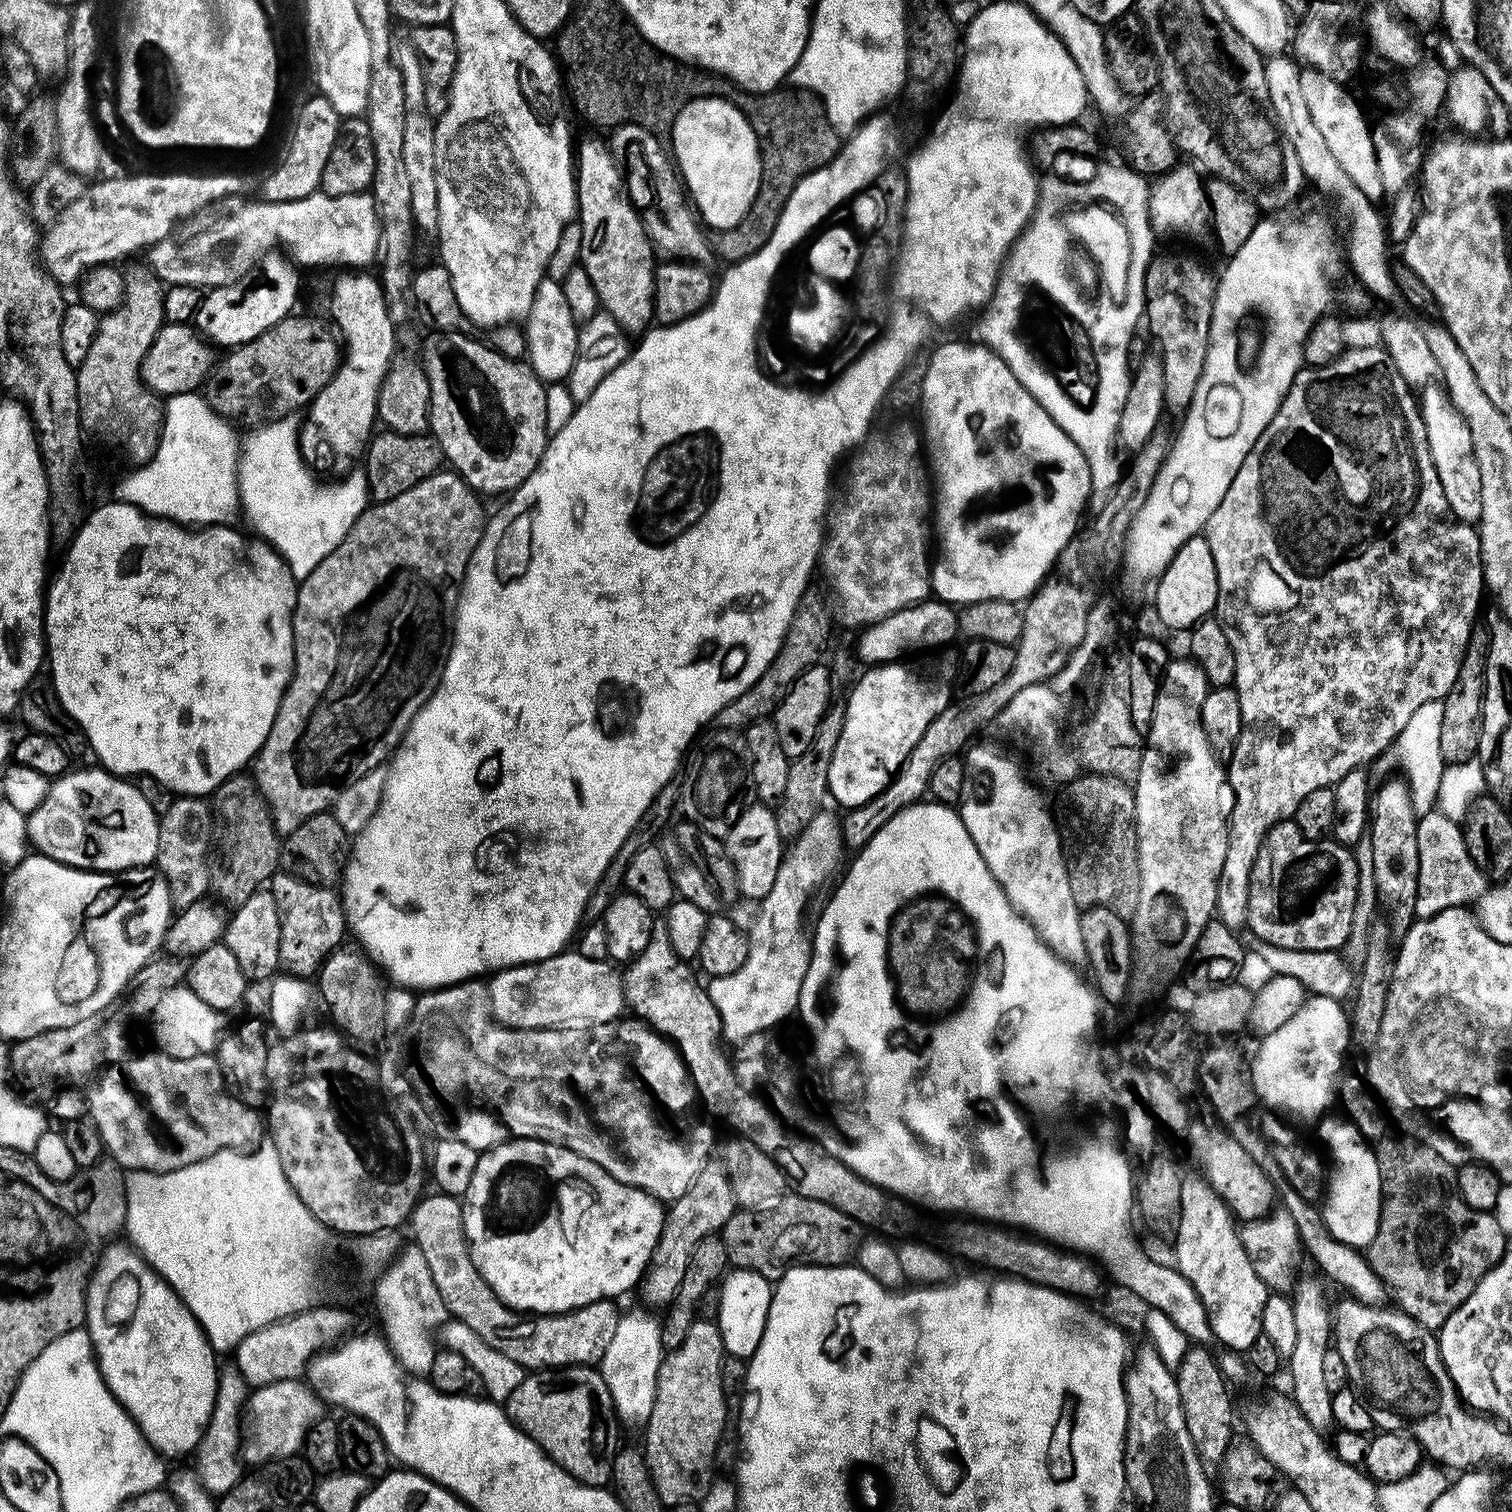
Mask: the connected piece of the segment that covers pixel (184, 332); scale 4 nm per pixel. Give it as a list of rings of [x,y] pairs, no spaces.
[[[165,323],[156,335],[144,361],[140,364],[140,379],[158,396],[177,396],[197,391],[208,379],[214,363],[213,345],[197,334],[188,324]]]

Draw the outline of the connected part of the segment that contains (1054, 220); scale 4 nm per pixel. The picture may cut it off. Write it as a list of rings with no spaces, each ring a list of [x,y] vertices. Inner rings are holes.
[[[1106,164],[1106,165],[1104,165],[1104,166],[1102,166],[1102,167],[1100,167],[1100,168],[1099,168],[1099,169],[1098,169],[1098,170],[1097,170],[1097,171],[1096,171],[1096,172],[1095,172],[1095,174],[1094,174],[1094,176],[1093,176],[1093,177],[1092,177],[1092,178],[1091,178],[1091,179],[1090,179],[1090,180],[1089,180],[1089,181],[1088,181],[1088,182],[1087,182],[1087,183],[1086,183],[1086,182],[1082,182],[1082,183],[1080,183],[1080,184],[1074,184],[1074,183],[1072,183],[1072,182],[1068,182],[1068,181],[1066,181],[1066,180],[1055,180],[1055,178],[1054,178],[1054,177],[1052,177],[1052,176],[1046,176],[1046,177],[1044,177],[1044,175],[1043,175],[1043,176],[1042,176],[1042,177],[1041,177],[1041,178],[1040,178],[1040,179],[1039,179],[1039,182],[1038,182],[1038,183],[1037,183],[1037,203],[1036,203],[1036,209],[1035,209],[1035,211],[1034,211],[1034,212],[1033,212],[1033,217],[1032,217],[1032,219],[1031,219],[1031,221],[1030,221],[1030,223],[1029,223],[1029,225],[1028,225],[1028,226],[1027,226],[1027,228],[1025,228],[1025,229],[1024,229],[1024,230],[1023,230],[1023,231],[1022,231],[1022,232],[1021,232],[1021,236],[1020,236],[1020,237],[1019,237],[1019,239],[1017,239],[1017,240],[1016,240],[1016,241],[1015,241],[1015,243],[1014,243],[1014,244],[1013,244],[1013,245],[1012,245],[1012,249],[1011,249],[1011,251],[1010,251],[1010,252],[1009,252],[1009,254],[1008,254],[1008,256],[1007,256],[1007,258],[1006,258],[1006,263],[1005,263],[1005,265],[1004,265],[1004,267],[1003,267],[1003,269],[1002,269],[1002,271],[1001,271],[1001,273],[1000,273],[1000,279],[999,279],[999,281],[998,281],[998,283],[997,283],[997,286],[996,286],[996,293],[995,293],[995,294],[993,294],[993,296],[992,296],[992,299],[991,299],[991,301],[990,301],[990,303],[989,303],[989,304],[988,304],[988,305],[987,305],[987,308],[986,308],[986,311],[985,311],[985,312],[984,312],[984,313],[983,313],[983,315],[984,315],[984,314],[985,314],[985,316],[984,316],[984,321],[982,321],[982,322],[981,322],[981,324],[980,324],[980,336],[981,336],[981,338],[979,338],[979,339],[980,339],[980,340],[981,340],[981,341],[983,341],[983,343],[984,343],[984,344],[985,344],[985,345],[987,345],[987,346],[988,346],[988,348],[990,348],[990,349],[992,349],[992,351],[993,351],[993,352],[996,352],[996,353],[997,353],[997,355],[999,355],[999,356],[1000,356],[1000,357],[1001,357],[1001,359],[1003,359],[1003,360],[1004,360],[1004,361],[1005,361],[1005,362],[1006,362],[1006,366],[1007,366],[1007,367],[1008,367],[1008,369],[1010,369],[1010,370],[1011,370],[1011,372],[1012,372],[1012,373],[1014,373],[1014,374],[1015,374],[1015,375],[1016,375],[1016,377],[1017,377],[1017,378],[1018,378],[1018,382],[1019,382],[1019,383],[1020,383],[1020,384],[1021,384],[1021,386],[1022,386],[1022,387],[1023,387],[1023,388],[1024,388],[1024,389],[1025,389],[1025,390],[1026,390],[1026,391],[1028,391],[1028,393],[1030,393],[1030,395],[1031,395],[1031,396],[1033,396],[1033,398],[1035,398],[1035,400],[1036,400],[1036,401],[1037,401],[1037,402],[1039,402],[1039,403],[1040,403],[1040,405],[1041,405],[1041,406],[1043,406],[1043,407],[1044,407],[1044,409],[1045,409],[1045,410],[1046,410],[1046,414],[1050,414],[1050,418],[1051,418],[1051,419],[1052,419],[1052,420],[1053,420],[1053,421],[1054,421],[1054,423],[1055,423],[1055,424],[1056,424],[1056,425],[1058,425],[1058,426],[1059,426],[1059,427],[1060,427],[1060,428],[1061,428],[1061,430],[1062,430],[1062,431],[1063,431],[1063,432],[1065,432],[1065,433],[1066,433],[1066,435],[1068,435],[1068,437],[1069,437],[1069,438],[1070,438],[1070,439],[1071,439],[1071,440],[1072,440],[1072,441],[1073,441],[1073,442],[1074,442],[1074,446],[1078,446],[1078,450],[1082,450],[1082,454],[1083,454],[1083,455],[1084,455],[1084,457],[1085,457],[1085,458],[1086,458],[1086,462],[1087,462],[1087,463],[1088,463],[1088,465],[1089,465],[1089,466],[1090,466],[1090,478],[1091,478],[1091,479],[1092,479],[1092,496],[1093,496],[1093,497],[1096,497],[1096,498],[1098,498],[1098,496],[1100,496],[1100,497],[1099,497],[1099,498],[1104,498],[1104,497],[1107,497],[1107,496],[1108,496],[1108,495],[1109,495],[1109,493],[1111,493],[1111,491],[1112,491],[1112,489],[1113,489],[1113,488],[1115,488],[1115,487],[1116,487],[1116,485],[1117,485],[1117,484],[1118,484],[1118,483],[1119,483],[1119,480],[1120,480],[1120,479],[1121,479],[1121,476],[1122,476],[1122,464],[1121,464],[1121,468],[1120,468],[1120,464],[1119,464],[1119,462],[1118,462],[1118,461],[1116,461],[1116,448],[1117,448],[1117,449],[1118,449],[1118,433],[1119,433],[1119,430],[1120,430],[1120,421],[1119,421],[1119,420],[1118,420],[1118,419],[1117,419],[1117,412],[1118,412],[1118,411],[1120,411],[1120,406],[1121,406],[1121,401],[1122,401],[1122,400],[1126,400],[1126,394],[1127,394],[1127,393],[1128,393],[1128,385],[1129,385],[1129,383],[1130,383],[1130,369],[1129,369],[1129,367],[1128,367],[1128,364],[1127,364],[1127,360],[1126,360],[1126,354],[1127,354],[1127,342],[1129,342],[1129,341],[1130,341],[1130,338],[1131,338],[1131,336],[1132,336],[1132,334],[1133,334],[1133,333],[1134,333],[1134,327],[1132,327],[1132,324],[1136,324],[1136,323],[1138,323],[1138,322],[1139,322],[1139,320],[1140,320],[1140,323],[1141,323],[1141,320],[1142,320],[1142,317],[1143,317],[1143,316],[1144,316],[1144,304],[1145,304],[1145,272],[1146,272],[1146,270],[1147,270],[1147,269],[1148,269],[1148,260],[1147,260],[1147,259],[1146,259],[1146,258],[1145,258],[1145,257],[1143,257],[1143,258],[1142,258],[1142,250],[1141,250],[1141,248],[1150,248],[1150,247],[1152,247],[1152,246],[1153,246],[1153,244],[1154,244],[1154,242],[1156,242],[1156,235],[1155,235],[1155,232],[1154,232],[1154,231],[1153,231],[1153,229],[1152,229],[1152,222],[1151,222],[1151,220],[1150,220],[1150,218],[1149,218],[1149,208],[1148,208],[1148,198],[1149,198],[1149,195],[1150,195],[1150,184],[1149,184],[1149,181],[1148,181],[1148,180],[1147,180],[1147,179],[1146,179],[1146,178],[1145,178],[1145,177],[1143,177],[1143,176],[1142,176],[1142,175],[1141,175],[1141,174],[1140,174],[1140,173],[1139,173],[1139,172],[1134,172],[1134,171],[1131,171],[1131,170],[1129,170],[1129,169],[1128,169],[1128,168],[1127,168],[1127,167],[1126,167],[1126,166],[1125,166],[1125,165],[1124,165],[1124,167],[1122,167],[1122,166],[1114,166],[1114,165],[1112,165],[1112,164]],[[1103,202],[1107,202],[1107,205],[1108,205],[1108,206],[1109,206],[1109,207],[1112,207],[1112,208],[1113,208],[1113,209],[1114,209],[1114,210],[1115,210],[1115,211],[1116,211],[1116,212],[1117,212],[1117,214],[1118,214],[1118,216],[1119,216],[1119,217],[1120,217],[1120,219],[1122,219],[1122,221],[1123,221],[1123,223],[1124,223],[1124,224],[1125,224],[1125,228],[1126,228],[1126,230],[1127,230],[1127,234],[1128,234],[1128,236],[1129,236],[1129,242],[1130,242],[1130,247],[1131,247],[1131,251],[1130,251],[1130,255],[1129,255],[1129,267],[1128,267],[1128,272],[1127,272],[1127,274],[1128,274],[1128,284],[1127,284],[1127,290],[1126,290],[1126,298],[1125,298],[1125,300],[1123,300],[1123,302],[1122,302],[1122,304],[1121,304],[1121,305],[1119,305],[1119,304],[1113,304],[1113,303],[1109,303],[1109,304],[1108,304],[1108,305],[1107,305],[1107,307],[1108,307],[1108,308],[1100,308],[1100,309],[1096,309],[1096,308],[1095,308],[1095,306],[1094,306],[1094,305],[1092,305],[1092,304],[1091,304],[1091,302],[1090,302],[1090,301],[1088,301],[1088,300],[1076,300],[1076,301],[1074,301],[1074,302],[1073,302],[1073,304],[1072,304],[1072,312],[1070,312],[1070,316],[1071,316],[1071,319],[1073,319],[1073,320],[1075,320],[1075,321],[1076,321],[1076,322],[1078,322],[1078,323],[1081,323],[1081,324],[1082,324],[1082,326],[1086,326],[1086,327],[1087,327],[1087,328],[1088,328],[1088,329],[1089,329],[1089,330],[1090,330],[1090,332],[1091,332],[1091,334],[1092,334],[1092,336],[1093,336],[1093,337],[1092,337],[1092,344],[1093,344],[1093,347],[1094,347],[1094,348],[1095,348],[1095,349],[1097,349],[1097,350],[1098,350],[1098,355],[1099,355],[1099,361],[1100,361],[1100,363],[1101,363],[1101,377],[1100,377],[1100,378],[1099,378],[1099,379],[1098,379],[1098,380],[1097,380],[1097,381],[1095,381],[1095,384],[1094,384],[1094,388],[1096,388],[1096,397],[1094,397],[1094,398],[1093,398],[1093,400],[1092,400],[1092,405],[1090,405],[1090,406],[1089,406],[1089,408],[1082,408],[1082,407],[1081,407],[1081,406],[1080,406],[1080,405],[1078,405],[1078,404],[1075,404],[1075,402],[1074,402],[1074,400],[1075,400],[1075,399],[1073,399],[1073,397],[1072,397],[1072,396],[1071,396],[1071,395],[1069,395],[1069,396],[1062,396],[1062,394],[1060,394],[1060,386],[1070,386],[1070,382],[1062,382],[1062,380],[1058,380],[1058,378],[1046,378],[1046,376],[1042,376],[1042,374],[1040,374],[1040,372],[1038,372],[1038,370],[1036,370],[1036,368],[1034,368],[1034,366],[1032,366],[1032,364],[1030,364],[1030,360],[1028,360],[1028,358],[1026,358],[1026,354],[1024,354],[1024,352],[1022,352],[1022,350],[1024,350],[1024,348],[1022,348],[1022,346],[1020,346],[1020,344],[1018,344],[1018,342],[1010,342],[1010,338],[1008,338],[1008,334],[1010,334],[1010,330],[1008,330],[1008,322],[1012,322],[1012,324],[1014,324],[1014,316],[1016,316],[1016,304],[1018,304],[1018,302],[1022,302],[1022,312],[1023,312],[1023,314],[1024,314],[1024,320],[1026,320],[1026,318],[1030,318],[1030,320],[1052,320],[1052,319],[1053,319],[1053,318],[1055,318],[1055,317],[1056,317],[1056,316],[1057,316],[1057,313],[1060,313],[1060,314],[1064,314],[1064,313],[1067,313],[1067,312],[1064,312],[1064,311],[1066,311],[1066,310],[1067,310],[1067,308],[1068,308],[1068,278],[1069,278],[1069,282],[1070,282],[1070,274],[1069,274],[1069,272],[1070,272],[1070,264],[1069,264],[1069,266],[1068,266],[1068,264],[1067,264],[1067,261],[1068,261],[1068,260],[1069,260],[1069,258],[1070,258],[1070,246],[1071,246],[1071,244],[1072,244],[1072,242],[1071,242],[1071,239],[1070,239],[1070,237],[1069,237],[1069,234],[1068,234],[1068,233],[1067,233],[1067,231],[1066,231],[1066,228],[1065,228],[1065,226],[1064,226],[1064,223],[1063,223],[1063,217],[1062,217],[1062,212],[1061,212],[1061,210],[1060,210],[1060,211],[1059,211],[1059,210],[1058,210],[1058,206],[1064,206],[1064,205],[1066,205],[1066,204],[1070,204],[1070,205],[1066,205],[1066,206],[1064,206],[1064,207],[1067,207],[1067,206],[1084,206],[1084,205],[1087,205],[1087,204],[1090,204],[1090,203],[1092,203],[1092,204],[1094,204],[1094,203],[1096,203],[1096,204],[1100,204],[1100,203],[1103,203]],[[1036,288],[1038,288],[1038,289],[1040,289],[1040,290],[1042,290],[1042,291],[1043,291],[1043,292],[1044,292],[1044,293],[1045,293],[1045,294],[1046,294],[1046,295],[1048,295],[1048,300],[1049,300],[1049,302],[1050,302],[1050,303],[1052,303],[1052,304],[1053,304],[1053,306],[1054,306],[1054,307],[1056,307],[1056,308],[1057,308],[1057,309],[1056,309],[1056,308],[1053,308],[1053,309],[1055,309],[1055,311],[1056,311],[1056,312],[1057,312],[1057,313],[1056,313],[1056,312],[1055,312],[1055,311],[1052,311],[1052,310],[1041,310],[1041,309],[1040,309],[1040,308],[1036,308],[1036,307],[1038,307],[1038,306],[1039,306],[1039,304],[1040,304],[1040,300],[1039,300],[1039,298],[1038,298],[1038,297],[1036,297]]]

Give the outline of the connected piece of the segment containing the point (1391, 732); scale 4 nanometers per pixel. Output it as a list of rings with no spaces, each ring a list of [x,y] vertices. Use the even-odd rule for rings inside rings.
[[[1382,346],[1348,348],[1334,362],[1322,367],[1301,367],[1274,418],[1270,418],[1266,430],[1262,430],[1250,454],[1246,454],[1242,466],[1238,466],[1238,474],[1234,474],[1230,490],[1226,490],[1222,502],[1218,502],[1218,510],[1210,514],[1202,533],[1216,563],[1218,598],[1214,616],[1222,630],[1226,630],[1226,638],[1230,638],[1230,646],[1234,650],[1232,684],[1242,705],[1242,730],[1230,753],[1232,761],[1226,764],[1228,781],[1234,790],[1234,810],[1228,825],[1226,862],[1216,886],[1215,910],[1218,919],[1233,930],[1239,929],[1239,924],[1241,927],[1248,915],[1250,870],[1269,830],[1280,820],[1293,819],[1298,802],[1302,802],[1306,794],[1319,788],[1333,787],[1346,778],[1350,770],[1364,768],[1375,756],[1382,755],[1387,748],[1389,751],[1402,730],[1406,730],[1410,717],[1420,707],[1426,706],[1426,702],[1443,700],[1450,686],[1454,686],[1468,646],[1474,640],[1472,627],[1476,624],[1480,595],[1486,592],[1479,534],[1473,525],[1458,522],[1448,509],[1446,494],[1442,494],[1442,482],[1438,482],[1438,470],[1434,470],[1434,458],[1430,454],[1417,397],[1408,392],[1411,392],[1410,386]],[[1228,584],[1233,594],[1245,596],[1256,612],[1228,612]]]

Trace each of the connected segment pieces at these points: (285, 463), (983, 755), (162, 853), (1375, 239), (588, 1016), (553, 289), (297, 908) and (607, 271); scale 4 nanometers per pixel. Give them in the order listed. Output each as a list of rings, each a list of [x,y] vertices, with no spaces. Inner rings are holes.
[[[285,418],[265,422],[242,440],[242,451],[238,456],[236,465],[236,491],[238,493],[238,508],[248,519],[248,524],[253,528],[255,535],[270,545],[274,551],[288,563],[297,581],[308,577],[310,570],[326,558],[326,554],[333,552],[346,538],[350,526],[354,526],[356,519],[369,507],[369,486],[363,471],[349,470],[333,484],[319,484],[307,464],[300,456],[298,443],[298,424],[295,419]]]
[[[975,744],[967,749],[969,752],[966,764],[971,771],[973,768],[974,771],[988,776],[988,796],[972,796],[969,800],[959,801],[960,821],[966,826],[966,834],[970,834],[974,846],[978,846],[978,854],[982,854],[990,874],[994,874],[998,886],[1002,886],[1014,910],[1028,921],[1028,925],[1040,936],[1041,942],[1067,964],[1083,965],[1086,961],[1086,942],[1082,942],[1082,909],[1074,894],[1070,894],[1070,878],[1066,870],[1064,851],[1060,848],[1060,829],[1050,811],[1050,804],[1048,808],[1047,802],[1028,781],[1023,766],[1014,757],[1007,756],[1002,749],[995,748],[992,744]]]
[[[180,796],[159,817],[158,854],[154,864],[172,890],[172,907],[179,910],[201,900],[209,891],[208,854],[212,831],[212,805],[199,796]]]
[[[1271,55],[1264,65],[1267,89],[1277,123],[1285,135],[1285,139],[1294,146],[1299,165],[1303,168],[1305,179],[1312,181],[1324,192],[1336,196],[1338,208],[1350,218],[1350,234],[1348,236],[1348,256],[1350,264],[1366,292],[1377,301],[1396,298],[1398,289],[1391,265],[1387,264],[1386,252],[1387,233],[1382,230],[1382,222],[1375,208],[1375,203],[1350,180],[1331,153],[1326,141],[1314,124],[1313,109],[1309,107],[1304,96],[1304,88],[1300,78],[1301,69],[1289,55]]]
[[[565,950],[559,952],[557,956],[551,956],[545,960],[538,960],[534,964],[519,964],[513,968],[504,968],[502,971],[495,973],[495,975],[487,981],[489,984],[486,984],[488,998],[492,1002],[492,1013],[495,1016],[495,1019],[507,1028],[582,1028],[585,1026],[610,1024],[619,1021],[621,1017],[623,1017],[620,1015],[622,1015],[623,1012],[626,1012],[624,985],[622,983],[621,973],[619,971],[615,972],[611,966],[613,967],[611,963],[603,960],[591,960],[590,958],[586,958],[578,950]]]
[[[549,280],[540,281],[534,290],[534,302],[526,317],[526,360],[531,364],[539,380],[545,382],[567,381],[578,352],[578,325],[570,314],[563,283]]]
[[[280,870],[270,881],[270,891],[274,894],[274,902],[278,904],[281,969],[287,975],[297,978],[315,977],[324,965],[324,957],[345,941],[344,905],[337,889],[302,882]]]
[[[592,136],[589,140],[579,141],[574,152],[574,175],[576,177],[576,207],[578,223],[582,228],[582,242],[579,256],[579,267],[590,274],[590,282],[594,282],[594,290],[598,290],[598,298],[603,311],[618,322],[625,333],[640,334],[653,323],[652,299],[654,298],[654,274],[657,261],[652,260],[654,245],[648,239],[648,232],[641,219],[638,208],[628,201],[629,189],[626,187],[626,176],[621,165],[612,157],[612,152],[599,140]]]

